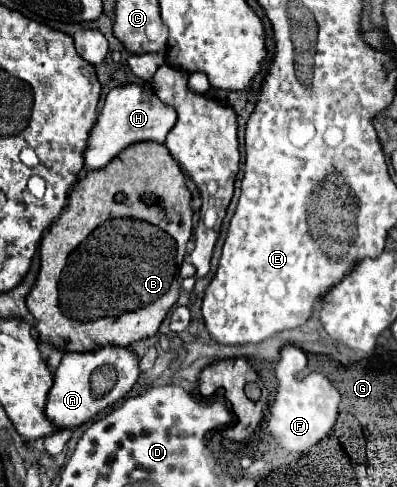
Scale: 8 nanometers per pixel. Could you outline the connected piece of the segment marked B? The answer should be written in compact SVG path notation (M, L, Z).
M157 142L133 144L105 168L87 172L87 176L73 186L63 214L51 224L39 248L39 276L27 296L27 308L35 316L39 340L53 344L61 352L91 352L103 346L127 348L155 336L179 298L177 272L193 232L189 202L191 192L187 190L185 174L169 150Z

